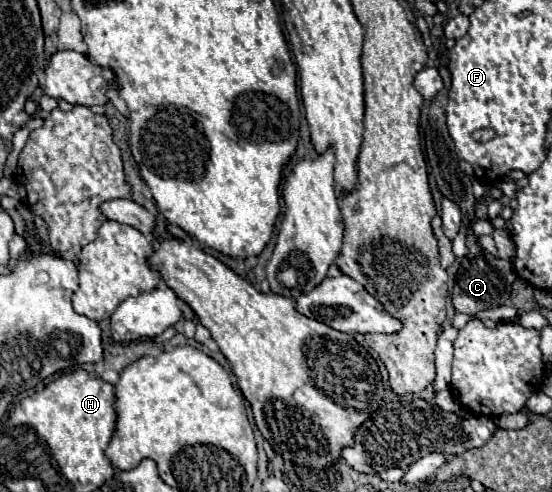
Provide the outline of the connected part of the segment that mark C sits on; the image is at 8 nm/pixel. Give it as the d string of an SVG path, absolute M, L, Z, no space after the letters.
M476 238L476 240L478 245L478 247L474 247L474 251L476 251L476 253L470 253L470 255L468 255L468 257L466 257L464 261L460 261L460 269L458 269L458 275L456 275L456 285L454 285L454 291L452 291L452 303L454 303L454 307L456 307L456 311L460 311L460 313L466 313L466 315L470 315L470 317L472 317L472 315L476 315L476 313L480 313L480 311L484 311L484 309L496 309L496 307L502 307L502 305L506 305L506 303L510 301L510 291L512 291L512 283L514 283L514 281L516 281L516 277L518 277L518 275L516 275L516 269L514 269L514 265L512 265L510 261L504 261L504 259L500 259L500 257L494 257L494 255L490 255L490 253L488 253L486 249L482 249L480 244L478 243L478 238Z

